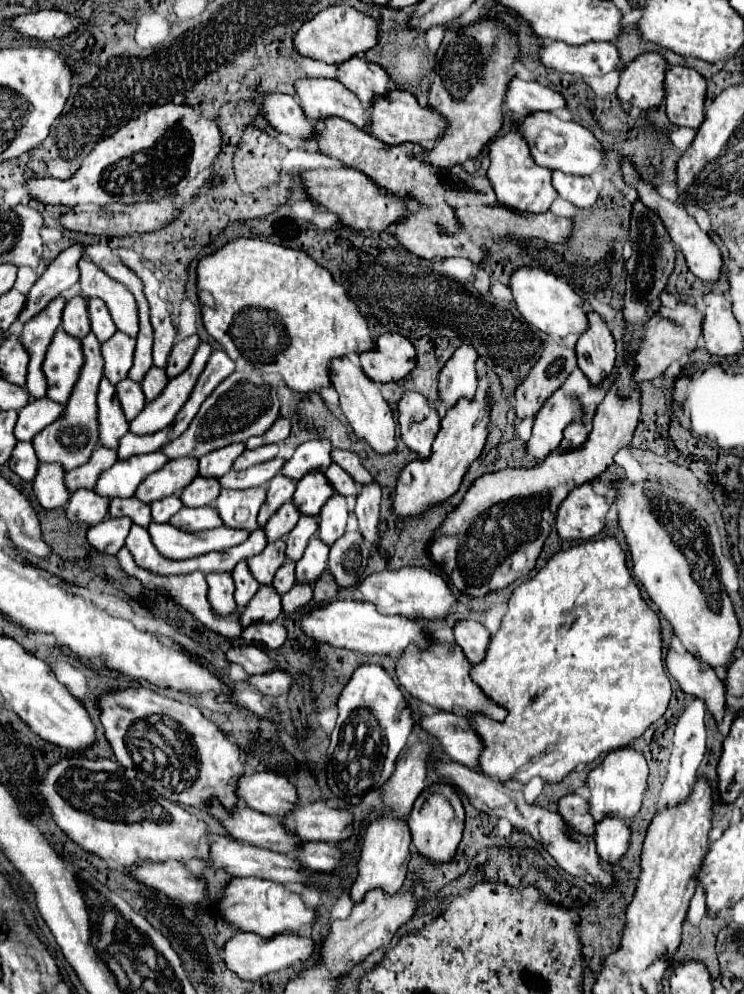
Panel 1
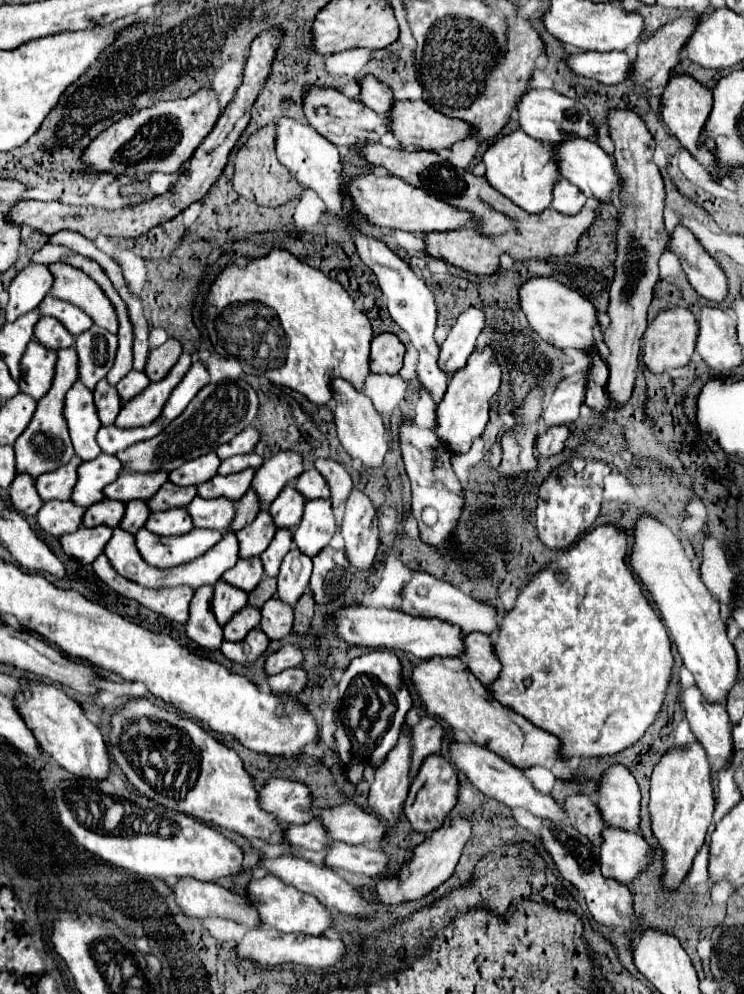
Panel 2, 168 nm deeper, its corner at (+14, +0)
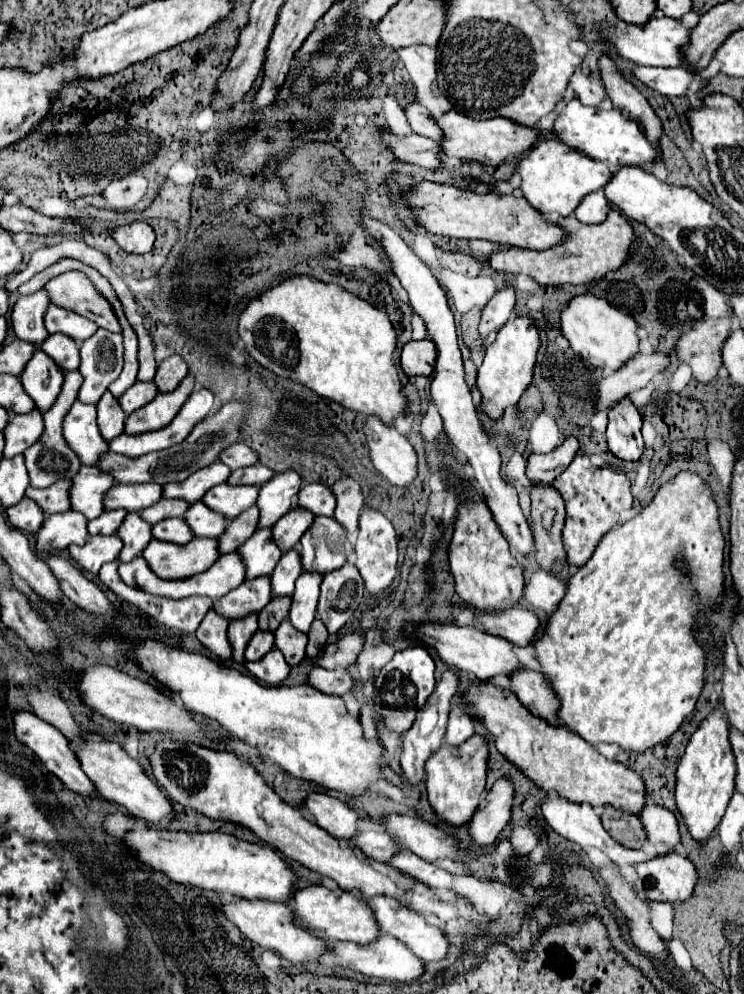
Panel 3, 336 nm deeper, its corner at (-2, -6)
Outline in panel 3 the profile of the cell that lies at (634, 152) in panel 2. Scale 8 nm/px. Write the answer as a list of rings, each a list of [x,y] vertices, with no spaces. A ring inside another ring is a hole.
[[[602,57],[600,69],[602,69],[602,81],[606,87],[606,93],[612,99],[614,109],[618,109],[624,117],[634,119],[640,125],[640,129],[644,131],[646,139],[652,145],[656,145],[656,149],[660,151],[662,121],[656,117],[656,113],[650,107],[650,103],[646,101],[646,97],[618,73],[612,59]]]

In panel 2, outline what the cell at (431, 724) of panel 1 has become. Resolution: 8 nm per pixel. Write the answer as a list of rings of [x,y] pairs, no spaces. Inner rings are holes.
[[[456,741],[450,745],[450,761],[456,765],[456,769],[460,769],[468,781],[480,789],[484,795],[508,805],[510,809],[524,809],[540,819],[550,819],[554,823],[558,821],[564,821],[566,813],[564,813],[564,807],[552,797],[552,795],[544,795],[544,793],[538,793],[532,785],[532,781],[522,773],[518,771],[516,767],[508,765],[506,761],[502,761],[496,753],[484,749],[484,747],[478,747],[474,743],[462,743],[462,741]]]

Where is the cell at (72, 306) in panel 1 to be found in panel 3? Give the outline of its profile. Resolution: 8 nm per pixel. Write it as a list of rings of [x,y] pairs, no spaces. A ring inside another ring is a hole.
[[[48,335],[40,349],[44,349],[44,353],[48,353],[64,371],[80,367],[80,347],[74,339],[68,339],[68,335]]]

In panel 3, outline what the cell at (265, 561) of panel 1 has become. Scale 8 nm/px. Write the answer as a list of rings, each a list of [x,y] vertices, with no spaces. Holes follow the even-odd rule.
[[[256,577],[246,579],[240,587],[224,595],[224,599],[214,601],[214,609],[232,621],[238,617],[246,617],[252,611],[262,611],[270,599],[272,599],[270,577]]]

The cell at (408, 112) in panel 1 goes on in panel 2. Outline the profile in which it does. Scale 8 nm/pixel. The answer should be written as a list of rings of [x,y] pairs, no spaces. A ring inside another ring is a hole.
[[[396,101],[392,111],[388,113],[388,117],[392,119],[392,133],[402,143],[416,143],[426,151],[450,149],[454,143],[474,137],[474,127],[472,125],[468,125],[466,121],[442,115],[440,111],[432,109],[426,101]]]

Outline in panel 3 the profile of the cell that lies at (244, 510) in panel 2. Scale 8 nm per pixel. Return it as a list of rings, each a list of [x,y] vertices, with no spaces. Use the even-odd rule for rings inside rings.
[[[250,507],[248,511],[244,511],[240,517],[232,519],[224,531],[224,535],[220,535],[218,543],[220,543],[220,551],[228,553],[228,551],[236,551],[248,537],[252,537],[252,533],[258,529],[258,521],[260,521],[260,511],[258,507]]]

